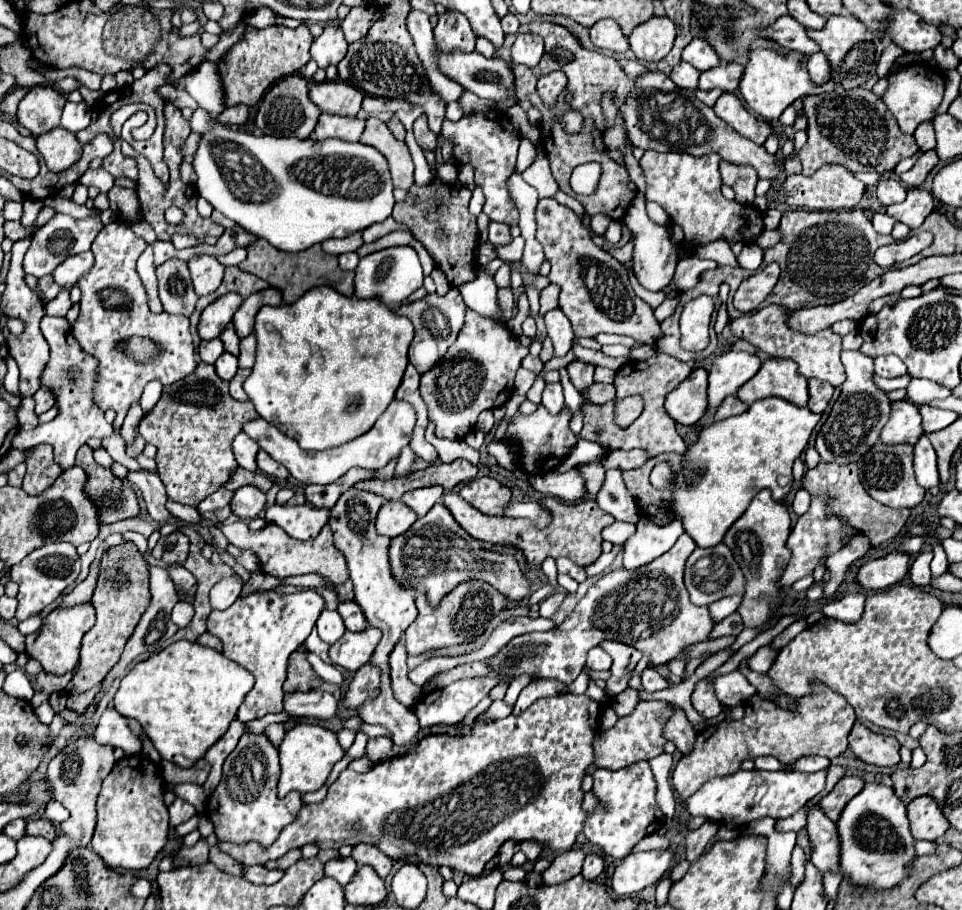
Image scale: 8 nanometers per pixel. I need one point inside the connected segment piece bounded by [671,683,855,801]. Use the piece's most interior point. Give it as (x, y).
(820, 724)

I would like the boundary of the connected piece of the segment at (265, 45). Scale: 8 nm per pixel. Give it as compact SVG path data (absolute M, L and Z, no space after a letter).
M271 25L265 29L247 27L241 41L237 41L217 63L217 71L223 83L223 101L227 107L245 103L255 105L263 97L263 93L271 87L273 81L291 75L299 71L311 57L309 47L313 43L313 37L307 29L307 25L301 25L297 29L289 29L283 25Z

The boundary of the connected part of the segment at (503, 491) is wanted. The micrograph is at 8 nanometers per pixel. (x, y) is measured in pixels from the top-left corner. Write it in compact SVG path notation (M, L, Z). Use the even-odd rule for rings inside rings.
M479 477L465 483L459 495L485 515L501 515L503 505L511 499L511 491L491 477Z

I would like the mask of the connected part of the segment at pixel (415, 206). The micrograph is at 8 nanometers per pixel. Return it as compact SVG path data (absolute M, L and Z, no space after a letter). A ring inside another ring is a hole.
M431 167L431 173L433 173L431 183L427 183L423 187L413 183L413 187L409 189L409 197L401 203L395 203L393 219L397 223L407 225L409 231L413 233L413 237L417 237L425 245L425 249L429 251L437 269L441 269L447 275L449 285L461 287L475 279L475 265L477 265L477 261L475 261L475 249L479 243L477 223L475 223L475 215L471 215L467 209L471 191L467 187L457 189L455 185L443 183L435 175L435 167ZM439 231L443 231L447 237L441 239Z

